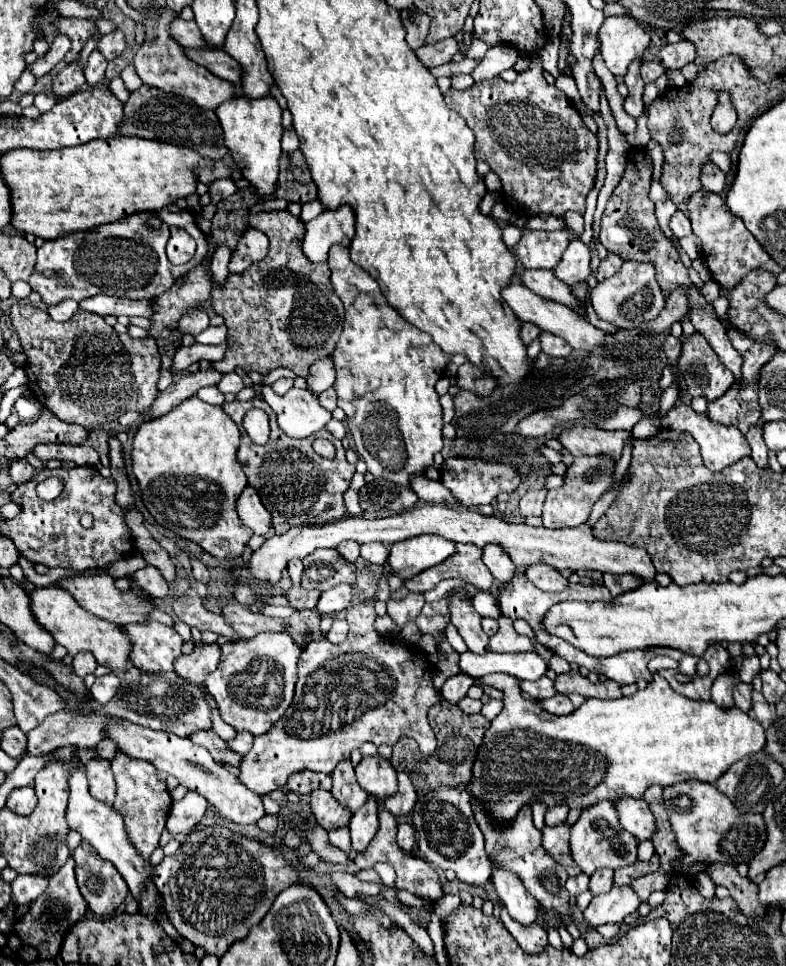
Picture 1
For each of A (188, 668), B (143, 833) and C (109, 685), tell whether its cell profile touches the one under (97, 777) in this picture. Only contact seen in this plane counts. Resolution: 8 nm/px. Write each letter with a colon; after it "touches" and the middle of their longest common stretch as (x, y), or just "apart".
A: apart
B: touches (115, 784)
C: apart

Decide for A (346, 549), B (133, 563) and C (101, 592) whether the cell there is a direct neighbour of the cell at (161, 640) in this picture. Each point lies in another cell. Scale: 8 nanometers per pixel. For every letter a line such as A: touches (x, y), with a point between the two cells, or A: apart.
A: apart
B: apart
C: touches (133, 622)

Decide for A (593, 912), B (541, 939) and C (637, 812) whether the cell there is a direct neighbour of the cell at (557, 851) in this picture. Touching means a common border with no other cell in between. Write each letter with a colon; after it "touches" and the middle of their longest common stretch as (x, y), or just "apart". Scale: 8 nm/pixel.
A: apart
B: apart
C: apart

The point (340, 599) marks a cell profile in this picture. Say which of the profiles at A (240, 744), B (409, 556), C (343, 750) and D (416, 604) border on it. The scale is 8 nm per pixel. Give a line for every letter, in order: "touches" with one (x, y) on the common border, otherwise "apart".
A: apart
B: apart
C: touches (349, 607)
D: apart

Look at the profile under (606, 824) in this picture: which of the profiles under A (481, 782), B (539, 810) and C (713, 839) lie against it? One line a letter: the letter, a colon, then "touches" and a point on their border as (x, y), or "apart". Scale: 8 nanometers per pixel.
A: touches (599, 802)
B: apart
C: apart

